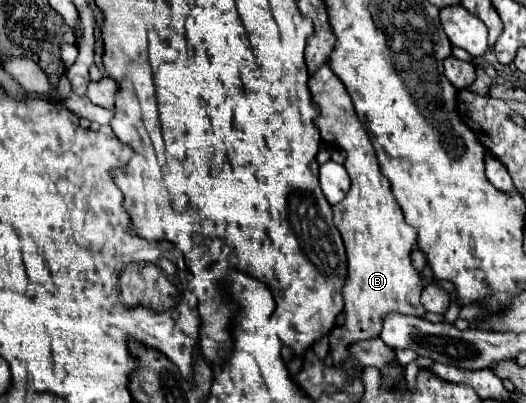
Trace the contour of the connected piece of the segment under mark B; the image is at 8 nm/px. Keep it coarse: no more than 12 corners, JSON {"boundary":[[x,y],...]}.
{"boundary":[[327,65],[309,77],[323,141],[351,177],[333,221],[347,251],[333,365],[385,315],[423,317],[417,231]]}

